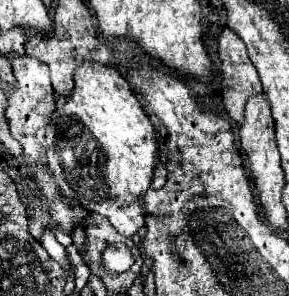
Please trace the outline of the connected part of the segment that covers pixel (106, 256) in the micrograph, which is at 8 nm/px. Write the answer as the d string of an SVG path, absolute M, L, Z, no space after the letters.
M110 244L104 248L102 266L110 274L122 274L130 268L130 264L134 264L134 258L132 258L132 252L126 244Z

